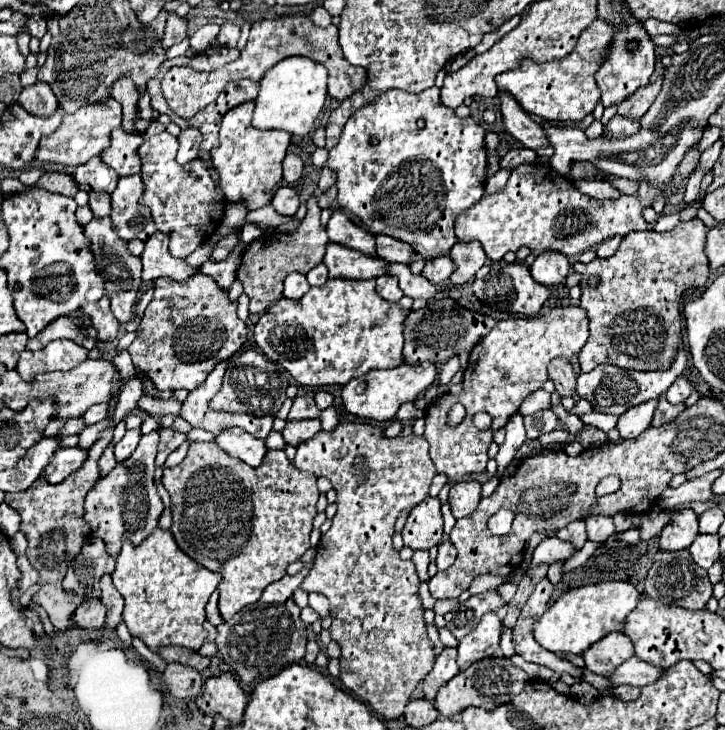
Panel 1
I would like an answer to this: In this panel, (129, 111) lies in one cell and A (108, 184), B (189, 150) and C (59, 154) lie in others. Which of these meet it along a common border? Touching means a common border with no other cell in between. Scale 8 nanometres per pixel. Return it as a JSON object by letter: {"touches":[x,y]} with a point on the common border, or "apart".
{"A":"apart","B":"apart","C":{"touches":[121,109]}}

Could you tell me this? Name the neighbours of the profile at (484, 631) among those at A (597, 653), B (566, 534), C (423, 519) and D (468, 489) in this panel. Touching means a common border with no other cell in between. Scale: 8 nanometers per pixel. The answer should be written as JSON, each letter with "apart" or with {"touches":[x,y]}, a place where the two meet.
{"A":"apart","B":"apart","C":"apart","D":"apart"}

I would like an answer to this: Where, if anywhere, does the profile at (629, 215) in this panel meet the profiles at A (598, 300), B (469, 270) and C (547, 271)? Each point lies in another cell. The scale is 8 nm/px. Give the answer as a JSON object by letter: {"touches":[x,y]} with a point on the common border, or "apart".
{"A":{"touches":[637,230]},"B":{"touches":[478,241]},"C":{"touches":[556,251]}}

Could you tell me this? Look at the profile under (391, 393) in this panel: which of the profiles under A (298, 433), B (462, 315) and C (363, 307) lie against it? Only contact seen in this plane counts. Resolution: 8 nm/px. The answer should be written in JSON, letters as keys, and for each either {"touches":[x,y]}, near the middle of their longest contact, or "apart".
{"A":"apart","B":{"touches":[422,362]},"C":{"touches":[371,369]}}

